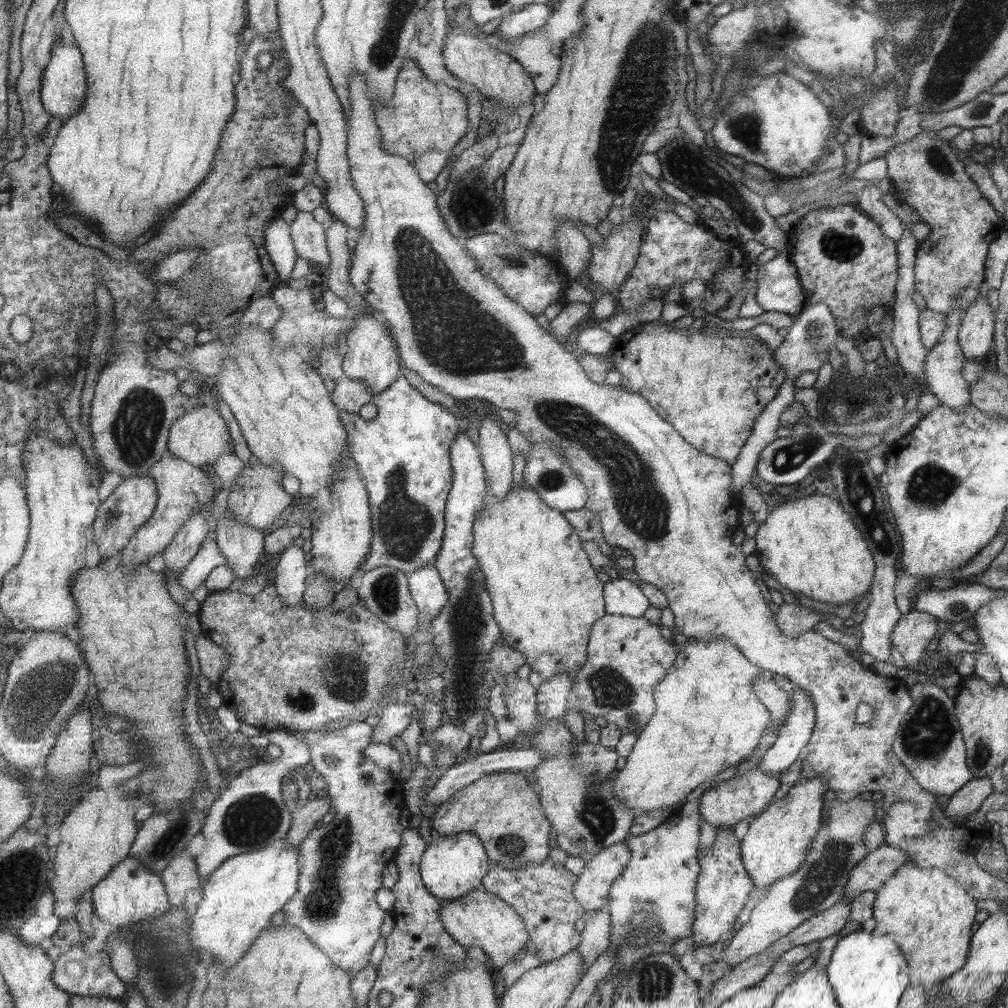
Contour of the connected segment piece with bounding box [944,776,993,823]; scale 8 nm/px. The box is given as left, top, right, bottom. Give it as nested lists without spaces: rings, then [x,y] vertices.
[[[989,777],[971,779],[949,797],[949,801],[945,804],[944,814],[950,821],[957,823],[965,821],[970,813],[978,810],[979,804],[992,792]]]

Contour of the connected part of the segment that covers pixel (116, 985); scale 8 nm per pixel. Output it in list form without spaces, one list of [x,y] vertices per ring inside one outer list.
[[[82,942],[73,944],[67,954],[60,956],[59,960],[55,962],[53,980],[57,983],[57,987],[65,989],[71,995],[118,999],[125,996],[125,992],[127,992],[125,983],[111,967],[110,956],[103,951],[99,951],[96,956],[90,956],[85,951],[85,945]]]

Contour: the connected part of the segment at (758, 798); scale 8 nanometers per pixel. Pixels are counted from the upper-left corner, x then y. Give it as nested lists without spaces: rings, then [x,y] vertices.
[[[759,764],[753,765],[751,769],[731,777],[719,785],[705,789],[699,797],[699,813],[702,814],[703,820],[710,826],[733,828],[743,818],[751,816],[752,818],[766,810],[767,805],[775,798],[775,793],[779,788],[779,780],[771,773],[765,773],[759,769]]]

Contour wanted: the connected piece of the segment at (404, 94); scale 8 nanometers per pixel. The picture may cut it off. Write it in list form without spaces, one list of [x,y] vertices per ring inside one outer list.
[[[408,58],[407,63],[403,63],[403,67],[399,68],[393,97],[373,106],[373,119],[378,125],[378,136],[383,149],[415,164],[415,157],[425,151],[449,153],[451,146],[461,138],[461,134],[465,134],[465,110],[467,106],[461,93],[443,82],[429,81],[417,67],[417,63]]]

